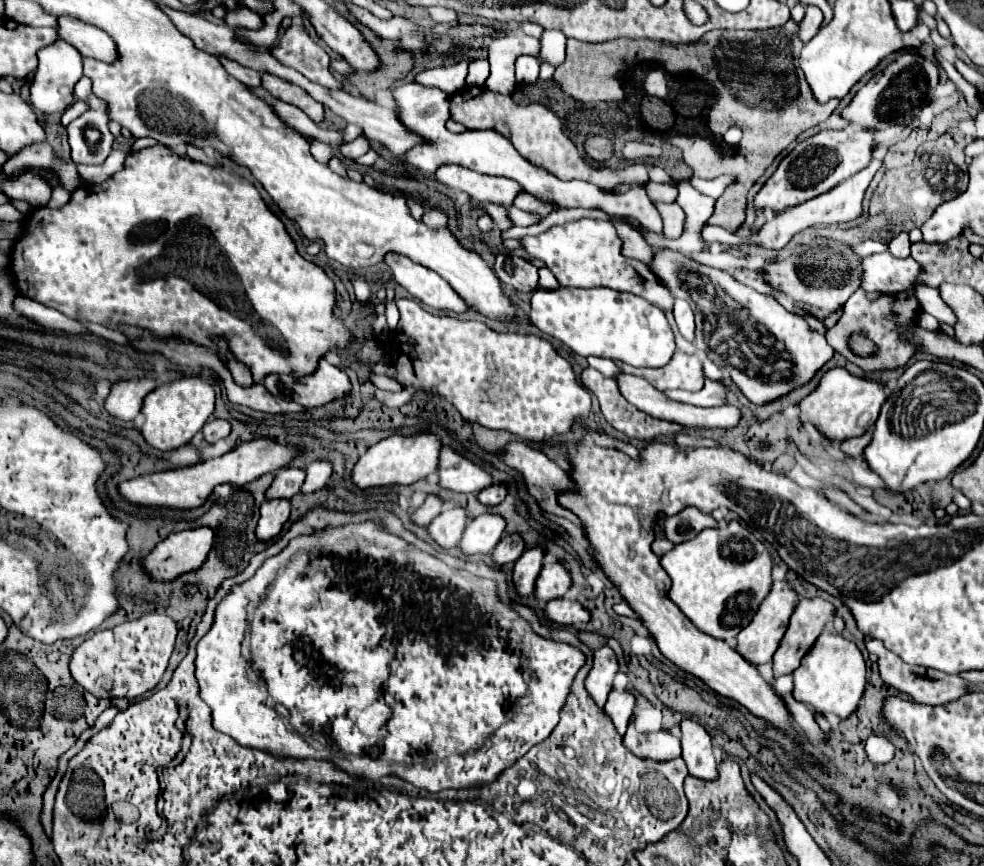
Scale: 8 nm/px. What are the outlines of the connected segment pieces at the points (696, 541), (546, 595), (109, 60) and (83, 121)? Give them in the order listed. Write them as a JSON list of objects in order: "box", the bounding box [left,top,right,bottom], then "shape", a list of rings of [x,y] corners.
[{"box":[660,520,772,640],"shape":[[[736,520],[726,528],[706,528],[696,538],[676,544],[660,558],[660,564],[672,582],[668,598],[700,632],[718,640],[738,636],[756,614],[772,584],[772,558],[766,546]]]},{"box":[534,562,570,602],"shape":[[[546,562],[538,574],[534,598],[542,602],[550,602],[562,598],[570,588],[570,574],[564,570],[560,562]]]},{"box":[58,16,118,64],"shape":[[[72,16],[58,18],[58,32],[68,44],[72,44],[84,58],[102,60],[106,64],[114,64],[118,60],[116,42],[100,28],[84,24]]]},{"box":[66,96,114,166],"shape":[[[90,96],[88,106],[92,110],[76,118],[66,130],[72,148],[72,162],[96,166],[102,164],[112,152],[114,136],[108,130],[108,116],[104,112],[104,102],[96,100],[96,96]]]}]

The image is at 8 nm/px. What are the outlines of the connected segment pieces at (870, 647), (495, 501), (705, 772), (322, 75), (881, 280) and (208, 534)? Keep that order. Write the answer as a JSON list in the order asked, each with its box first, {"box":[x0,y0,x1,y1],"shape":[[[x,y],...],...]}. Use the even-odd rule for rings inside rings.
[{"box":[866,640,968,706],"shape":[[[866,640],[866,650],[878,658],[878,668],[880,668],[882,680],[886,684],[890,684],[892,688],[896,688],[898,692],[904,692],[904,694],[912,696],[920,704],[930,704],[930,706],[946,704],[948,700],[960,698],[968,690],[968,682],[962,680],[960,676],[952,676],[952,674],[944,674],[944,672],[936,672],[936,670],[926,670],[926,668],[910,668],[896,654],[888,652],[880,644],[880,640]]]},{"box":[476,484,506,506],"shape":[[[492,484],[492,486],[484,488],[482,492],[478,492],[476,498],[484,506],[498,506],[506,498],[506,488],[504,488],[504,484]]]},{"box":[682,720,718,780],"shape":[[[682,720],[682,758],[688,774],[700,780],[716,780],[718,764],[712,754],[710,734],[694,720]]]},{"box":[270,24,340,88],"shape":[[[290,24],[286,34],[270,50],[282,64],[288,64],[302,72],[308,80],[326,88],[340,88],[334,76],[328,72],[330,56],[326,50],[312,42],[304,24]]]},{"box":[864,252,920,294],"shape":[[[890,252],[864,258],[864,284],[866,292],[896,294],[912,284],[912,276],[920,272],[920,264],[912,258],[894,258]]]},{"box":[142,528,214,582],"shape":[[[210,528],[172,534],[142,560],[144,572],[152,574],[158,582],[170,582],[182,574],[196,572],[206,562],[212,540],[214,532]],[[154,566],[160,566],[160,570],[156,570]]]}]

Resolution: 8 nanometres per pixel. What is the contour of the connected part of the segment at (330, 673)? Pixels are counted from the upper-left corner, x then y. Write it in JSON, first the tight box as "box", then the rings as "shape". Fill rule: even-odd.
{"box":[196,522,584,792],"shape":[[[374,522],[348,524],[346,528],[326,528],[314,536],[300,536],[292,540],[286,550],[268,558],[250,580],[234,586],[232,592],[220,602],[216,608],[214,626],[198,642],[196,652],[196,678],[200,678],[202,700],[212,708],[212,724],[216,730],[232,736],[238,744],[268,750],[276,756],[328,758],[352,776],[382,778],[386,774],[394,774],[418,788],[426,788],[428,792],[470,788],[492,782],[504,768],[512,766],[534,744],[548,738],[558,724],[558,712],[568,696],[568,688],[584,664],[584,654],[580,650],[536,636],[528,622],[524,622],[512,606],[506,606],[498,600],[496,584],[492,580],[478,580],[468,576],[468,572],[462,574],[452,570],[444,562],[410,548],[404,540],[384,534],[374,526]],[[504,616],[508,616],[508,644],[504,644],[504,632],[500,632],[500,620],[504,620]],[[249,634],[250,656],[245,658],[242,656],[242,640],[248,639]]]}

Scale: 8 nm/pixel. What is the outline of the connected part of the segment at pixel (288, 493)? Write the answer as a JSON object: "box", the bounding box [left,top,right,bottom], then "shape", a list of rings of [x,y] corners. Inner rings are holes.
{"box":[266,468,304,500],"shape":[[[286,468],[278,470],[272,486],[266,490],[266,500],[280,500],[280,498],[292,498],[300,492],[300,486],[304,482],[304,470],[298,468]]]}

